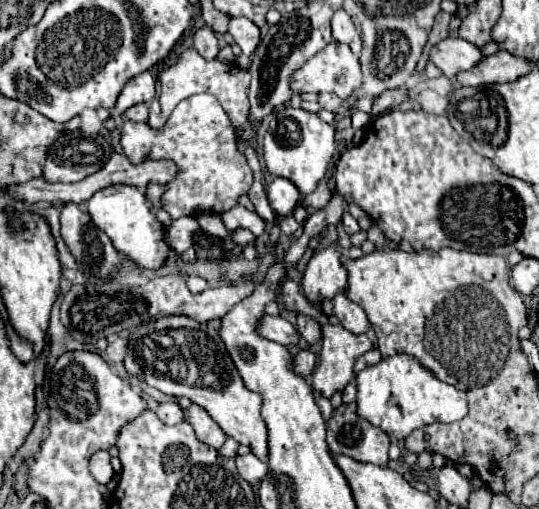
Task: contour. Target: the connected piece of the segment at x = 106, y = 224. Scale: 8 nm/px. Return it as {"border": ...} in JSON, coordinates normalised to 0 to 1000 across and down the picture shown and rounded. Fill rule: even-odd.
{"border":[[[204,365],[186,373],[163,393],[163,417],[182,448],[197,456],[212,487],[234,503],[234,511],[271,530],[293,530],[315,503],[315,487],[304,475],[304,444],[278,417],[271,385],[249,365]]]}

